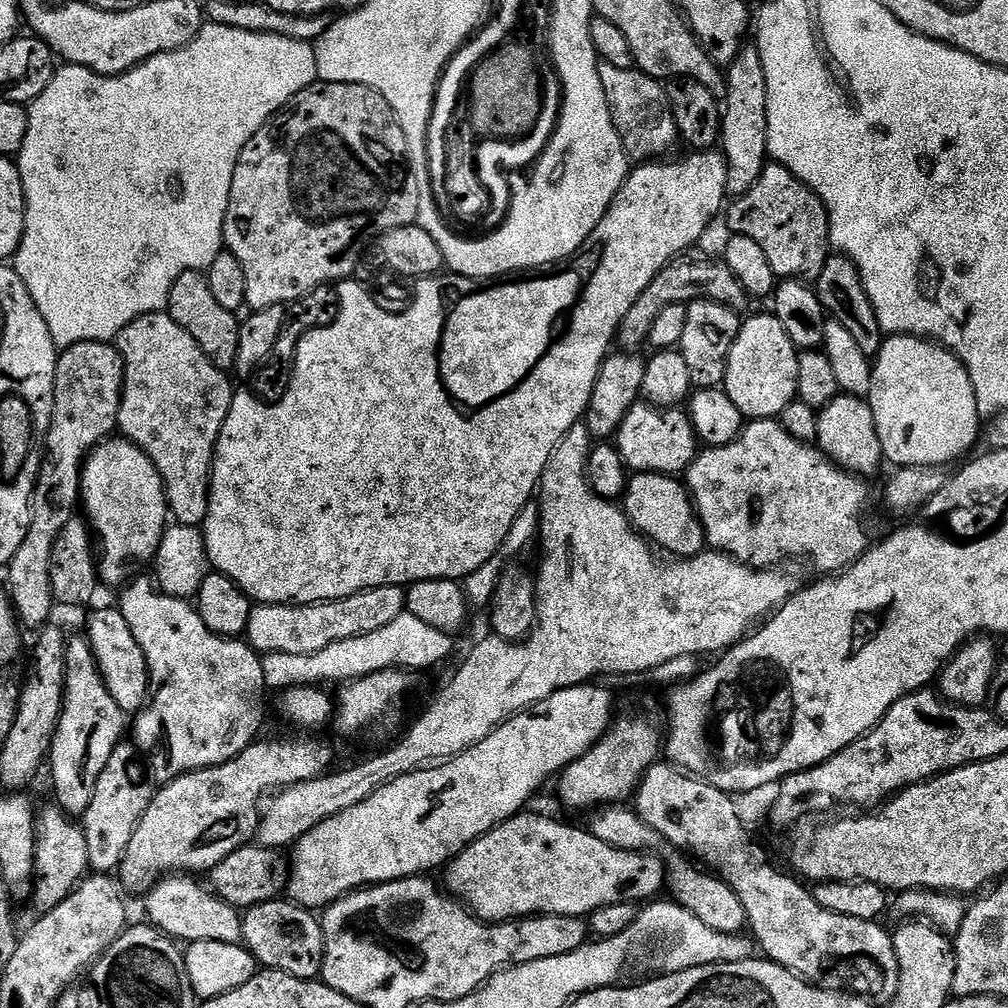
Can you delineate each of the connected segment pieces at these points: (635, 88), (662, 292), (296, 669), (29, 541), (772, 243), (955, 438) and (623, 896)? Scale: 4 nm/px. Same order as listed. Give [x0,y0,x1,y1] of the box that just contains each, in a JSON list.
[[600,63,678,162],[618,246,750,350],[260,611,453,690],[6,340,124,630],[727,163,830,282],[866,336,982,468],[442,815,666,922]]

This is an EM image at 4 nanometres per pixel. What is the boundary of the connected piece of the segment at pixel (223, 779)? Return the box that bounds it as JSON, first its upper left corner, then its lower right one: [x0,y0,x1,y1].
[118,740,333,893]

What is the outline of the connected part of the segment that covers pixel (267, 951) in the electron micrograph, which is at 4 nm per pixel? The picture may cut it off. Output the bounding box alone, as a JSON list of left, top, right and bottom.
[242,898,324,980]

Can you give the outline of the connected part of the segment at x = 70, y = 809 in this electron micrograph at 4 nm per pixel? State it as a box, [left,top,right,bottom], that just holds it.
[50,634,126,818]

